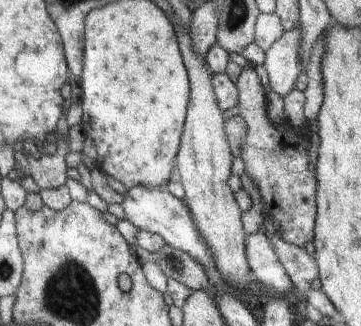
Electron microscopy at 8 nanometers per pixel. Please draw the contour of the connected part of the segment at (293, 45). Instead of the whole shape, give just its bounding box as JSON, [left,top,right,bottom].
[265,25,302,97]

